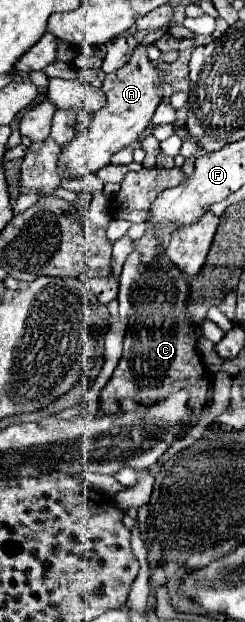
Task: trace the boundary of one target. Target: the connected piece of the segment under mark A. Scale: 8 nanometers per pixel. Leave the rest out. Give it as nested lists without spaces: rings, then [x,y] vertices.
[[[137,46],[133,58],[123,68],[105,76],[101,90],[107,94],[107,104],[93,114],[85,132],[67,142],[59,154],[59,164],[65,166],[71,176],[89,176],[111,164],[111,156],[115,152],[137,142],[161,102],[161,76],[163,72],[157,72],[147,58],[147,46]]]

